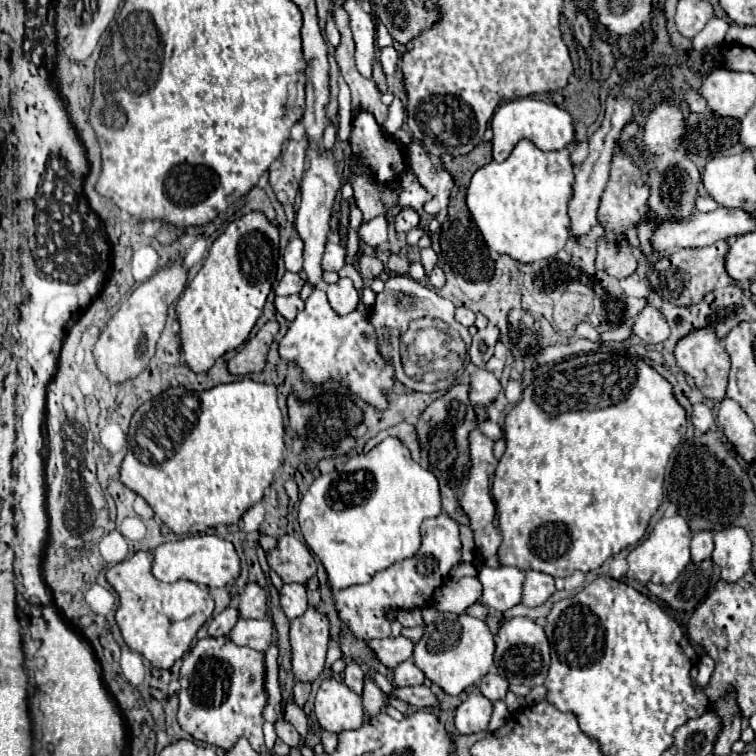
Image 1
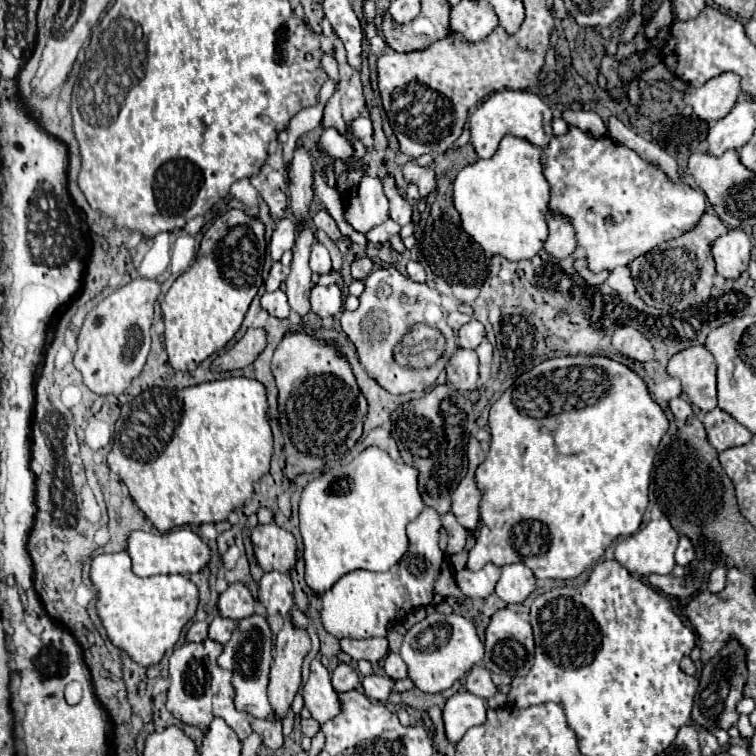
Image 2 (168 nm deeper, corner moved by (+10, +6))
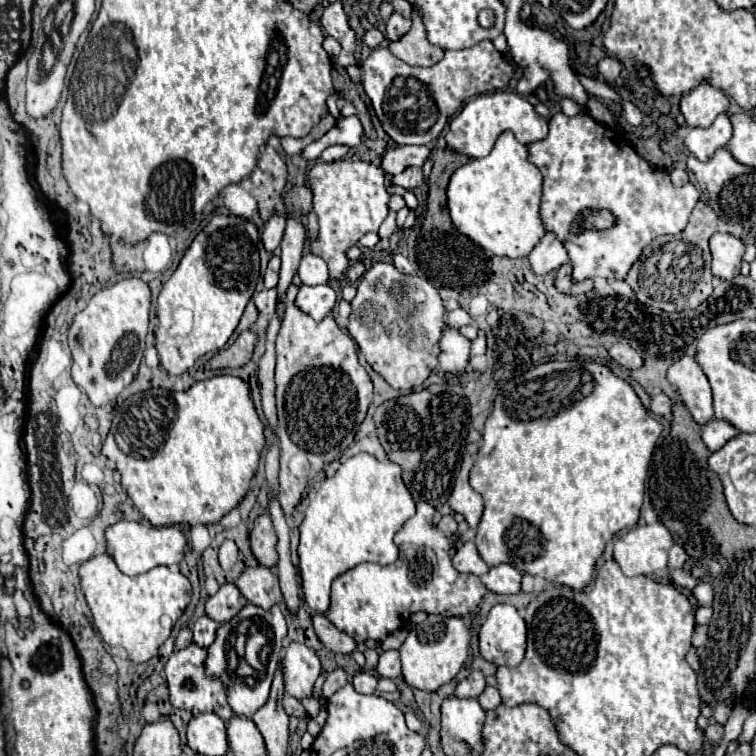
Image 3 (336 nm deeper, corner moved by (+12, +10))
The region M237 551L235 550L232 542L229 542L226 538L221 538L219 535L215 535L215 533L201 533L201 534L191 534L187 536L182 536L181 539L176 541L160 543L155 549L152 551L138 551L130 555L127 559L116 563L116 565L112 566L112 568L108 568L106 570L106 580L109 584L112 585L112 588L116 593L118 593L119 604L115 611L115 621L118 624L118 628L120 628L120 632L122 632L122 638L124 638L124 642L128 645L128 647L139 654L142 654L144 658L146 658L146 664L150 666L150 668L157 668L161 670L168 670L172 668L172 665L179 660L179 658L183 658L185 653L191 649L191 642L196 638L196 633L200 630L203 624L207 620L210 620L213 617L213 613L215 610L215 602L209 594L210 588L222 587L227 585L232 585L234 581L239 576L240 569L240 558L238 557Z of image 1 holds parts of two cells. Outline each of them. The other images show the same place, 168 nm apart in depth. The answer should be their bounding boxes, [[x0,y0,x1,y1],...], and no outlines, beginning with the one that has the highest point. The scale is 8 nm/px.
[[151,533,240,588],[106,551,215,670]]

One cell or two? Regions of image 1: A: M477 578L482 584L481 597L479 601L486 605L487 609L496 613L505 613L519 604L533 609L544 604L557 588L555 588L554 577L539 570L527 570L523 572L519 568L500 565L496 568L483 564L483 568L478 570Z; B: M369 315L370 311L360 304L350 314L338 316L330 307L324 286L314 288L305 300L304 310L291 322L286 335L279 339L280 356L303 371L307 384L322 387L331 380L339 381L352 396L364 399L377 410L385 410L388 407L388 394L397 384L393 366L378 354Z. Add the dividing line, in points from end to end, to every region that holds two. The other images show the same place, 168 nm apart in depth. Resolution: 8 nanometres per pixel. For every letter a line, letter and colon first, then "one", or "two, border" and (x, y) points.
A: two, border (525, 572), (520, 587), (521, 603)
B: one

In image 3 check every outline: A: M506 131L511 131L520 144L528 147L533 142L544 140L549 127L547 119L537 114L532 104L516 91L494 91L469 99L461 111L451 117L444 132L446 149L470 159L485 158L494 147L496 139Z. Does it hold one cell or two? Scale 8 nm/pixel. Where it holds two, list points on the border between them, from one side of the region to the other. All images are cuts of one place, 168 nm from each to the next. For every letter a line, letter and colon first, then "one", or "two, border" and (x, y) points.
A: one

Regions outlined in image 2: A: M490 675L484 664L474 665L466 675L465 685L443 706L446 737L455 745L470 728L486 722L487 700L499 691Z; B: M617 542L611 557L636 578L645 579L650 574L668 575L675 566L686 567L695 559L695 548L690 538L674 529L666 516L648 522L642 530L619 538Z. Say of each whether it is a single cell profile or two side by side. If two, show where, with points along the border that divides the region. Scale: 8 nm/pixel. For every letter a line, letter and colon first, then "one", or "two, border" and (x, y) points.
A: two, border (463, 686), (475, 693), (486, 700)
B: two, border (680, 534), (674, 552), (674, 561), (677, 564)

